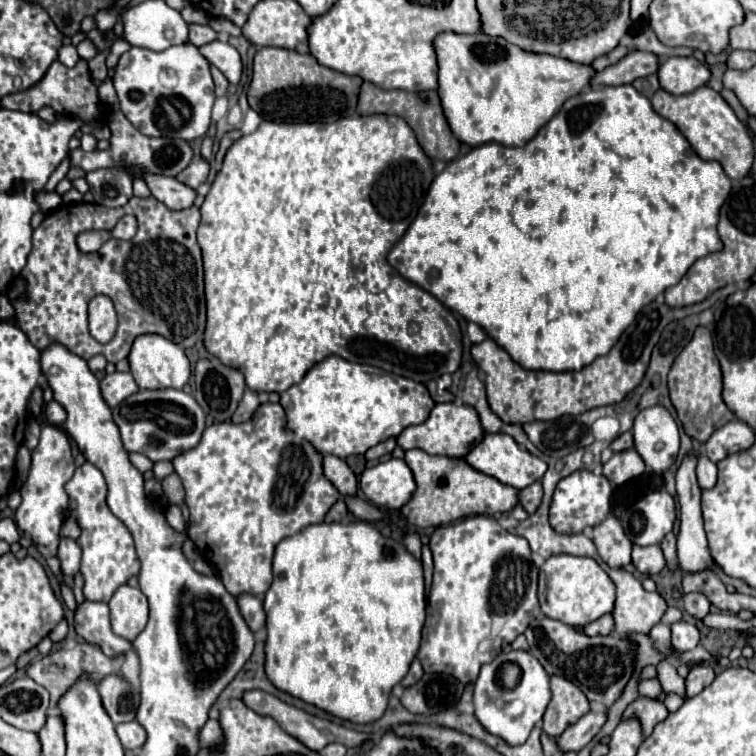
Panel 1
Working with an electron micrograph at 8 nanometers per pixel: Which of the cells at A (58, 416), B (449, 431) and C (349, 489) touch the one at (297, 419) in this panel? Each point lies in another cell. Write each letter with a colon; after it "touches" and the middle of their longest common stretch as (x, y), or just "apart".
A: apart
B: touches (418, 423)
C: touches (334, 455)

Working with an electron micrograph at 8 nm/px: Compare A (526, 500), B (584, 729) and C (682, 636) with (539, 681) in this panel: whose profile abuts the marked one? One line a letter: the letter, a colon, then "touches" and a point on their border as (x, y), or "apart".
A: apart
B: apart
C: apart

